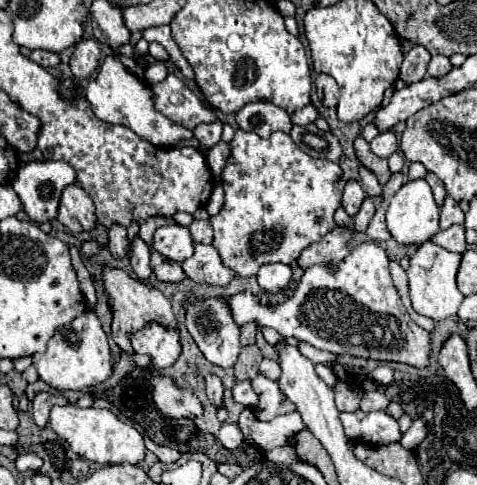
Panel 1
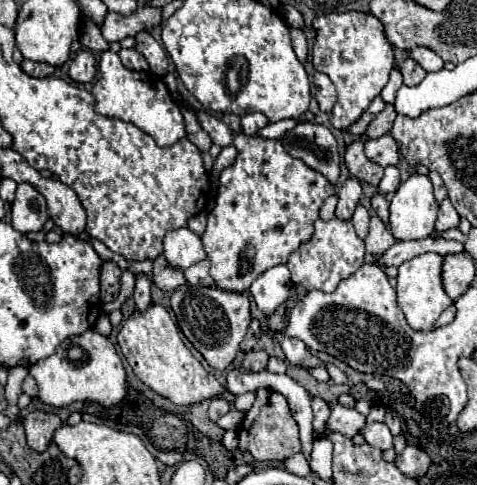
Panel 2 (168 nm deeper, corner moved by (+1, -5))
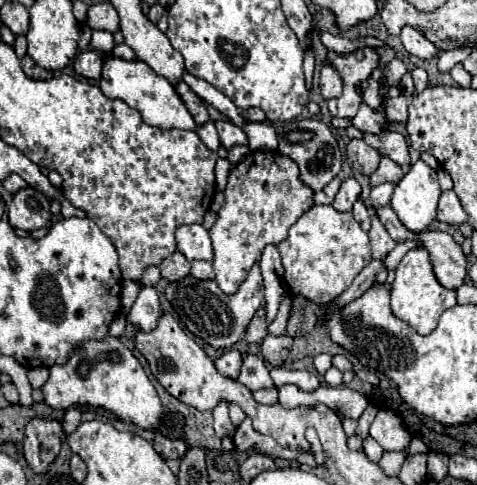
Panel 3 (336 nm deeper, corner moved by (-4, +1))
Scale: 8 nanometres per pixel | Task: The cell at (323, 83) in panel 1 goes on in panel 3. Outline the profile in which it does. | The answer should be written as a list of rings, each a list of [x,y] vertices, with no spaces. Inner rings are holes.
[[[324,65],[322,71],[320,71],[320,91],[322,91],[322,97],[326,101],[334,99],[334,97],[340,97],[342,85],[344,83],[342,83],[340,75],[330,65]]]

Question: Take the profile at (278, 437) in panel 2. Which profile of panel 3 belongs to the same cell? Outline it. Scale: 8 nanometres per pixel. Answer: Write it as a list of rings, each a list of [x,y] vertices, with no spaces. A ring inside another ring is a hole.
[[[248,417],[242,421],[242,425],[236,427],[236,433],[234,433],[232,441],[234,441],[234,445],[236,445],[236,449],[240,453],[252,451],[252,453],[272,455],[272,457],[290,459],[290,461],[298,461],[298,463],[306,463],[310,467],[316,467],[316,461],[314,461],[314,457],[308,451],[292,451],[292,449],[280,447],[272,437],[256,433],[252,429],[252,421]]]

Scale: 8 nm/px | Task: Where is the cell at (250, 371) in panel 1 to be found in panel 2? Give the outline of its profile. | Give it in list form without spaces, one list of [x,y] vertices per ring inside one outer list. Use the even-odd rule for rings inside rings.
[[[249,351],[249,353],[245,353],[241,365],[245,371],[257,373],[257,371],[263,371],[267,367],[267,359],[269,359],[269,355],[265,351]]]

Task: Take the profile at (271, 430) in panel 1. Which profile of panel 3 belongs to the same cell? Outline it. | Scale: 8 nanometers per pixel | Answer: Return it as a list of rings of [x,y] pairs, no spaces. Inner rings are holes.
[[[380,409],[370,425],[370,435],[382,445],[384,451],[406,451],[412,435],[402,423],[402,417],[392,409]]]

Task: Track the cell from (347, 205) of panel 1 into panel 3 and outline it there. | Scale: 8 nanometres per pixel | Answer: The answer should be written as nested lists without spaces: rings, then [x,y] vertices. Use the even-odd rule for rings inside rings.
[[[350,177],[350,179],[346,179],[342,183],[340,191],[336,193],[332,207],[336,211],[352,211],[352,205],[354,205],[354,201],[358,197],[360,197],[360,185],[358,185],[358,181],[354,177]]]

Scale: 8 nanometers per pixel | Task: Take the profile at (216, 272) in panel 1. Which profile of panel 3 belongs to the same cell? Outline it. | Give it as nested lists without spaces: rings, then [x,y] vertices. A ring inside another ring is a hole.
[[[192,261],[192,277],[196,279],[214,279],[212,263],[210,261]]]

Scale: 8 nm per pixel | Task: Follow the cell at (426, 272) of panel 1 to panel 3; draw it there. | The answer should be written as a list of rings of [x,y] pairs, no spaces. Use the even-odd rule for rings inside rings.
[[[410,249],[404,259],[396,267],[396,277],[394,283],[390,285],[390,295],[392,295],[392,313],[406,321],[412,329],[416,329],[420,335],[428,335],[436,329],[440,315],[456,305],[456,291],[454,289],[444,289],[438,279],[432,273],[430,257],[424,249]]]

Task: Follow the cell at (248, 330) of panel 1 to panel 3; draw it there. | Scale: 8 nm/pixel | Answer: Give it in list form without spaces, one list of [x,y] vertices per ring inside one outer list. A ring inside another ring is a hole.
[[[260,307],[260,309],[254,313],[254,317],[252,317],[252,321],[250,321],[250,325],[248,325],[246,333],[244,333],[244,341],[246,341],[246,343],[262,343],[262,339],[264,339],[266,335],[268,335],[266,309]]]

